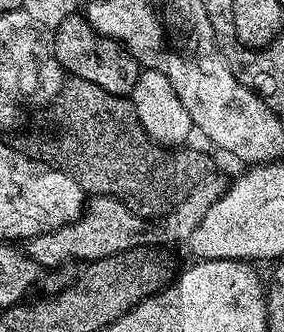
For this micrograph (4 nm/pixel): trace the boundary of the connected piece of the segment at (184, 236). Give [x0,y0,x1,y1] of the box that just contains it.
[27,174,227,270]

